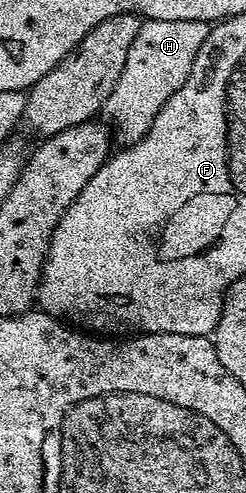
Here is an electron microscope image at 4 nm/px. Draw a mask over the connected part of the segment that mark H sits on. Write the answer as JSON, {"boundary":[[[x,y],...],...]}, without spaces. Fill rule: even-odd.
{"boundary":[[[143,20],[140,23],[137,38],[133,38],[133,46],[125,54],[121,78],[117,78],[117,86],[113,86],[113,94],[109,94],[105,105],[106,119],[120,145],[135,144],[149,134],[149,126],[153,126],[153,118],[157,118],[161,106],[185,86],[185,78],[193,70],[193,58],[197,58],[197,50],[201,50],[201,42],[205,42],[211,29],[212,25],[205,22]]]}

